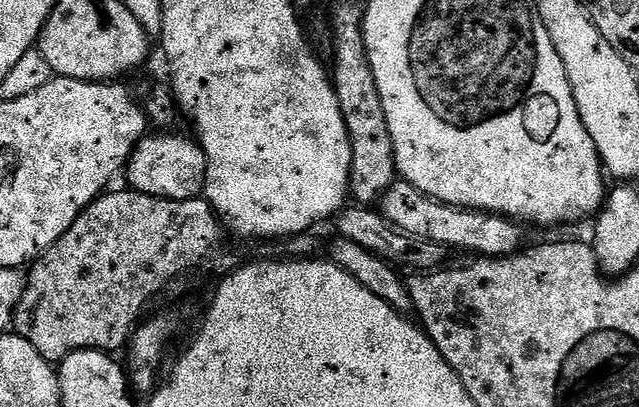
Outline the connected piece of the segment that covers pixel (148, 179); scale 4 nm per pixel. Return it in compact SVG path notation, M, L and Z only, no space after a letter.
M148 134L135 145L125 165L125 177L134 191L166 200L197 200L207 186L207 159L194 139Z

